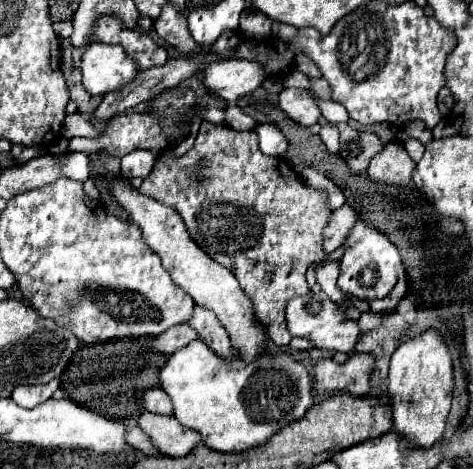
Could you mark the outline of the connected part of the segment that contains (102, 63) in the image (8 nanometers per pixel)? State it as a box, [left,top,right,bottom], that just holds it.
[81,44,137,94]

